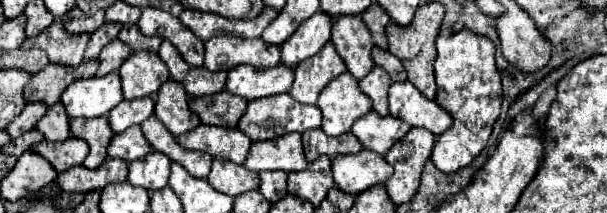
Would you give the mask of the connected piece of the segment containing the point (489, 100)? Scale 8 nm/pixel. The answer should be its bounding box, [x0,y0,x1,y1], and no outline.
[432,30,502,172]

